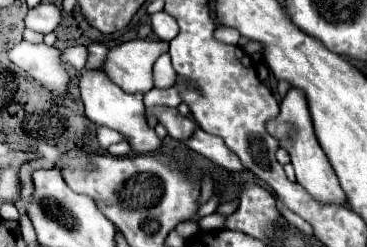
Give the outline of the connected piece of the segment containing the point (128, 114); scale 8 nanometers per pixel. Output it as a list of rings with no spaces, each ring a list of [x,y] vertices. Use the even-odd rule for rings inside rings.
[[[99,69],[83,71],[79,89],[85,105],[85,117],[89,121],[93,121],[95,125],[111,127],[117,133],[121,133],[135,153],[157,153],[161,149],[161,139],[155,135],[155,129],[147,125],[141,93],[125,93],[121,87],[113,85],[113,81],[109,81],[109,77],[105,77]]]

